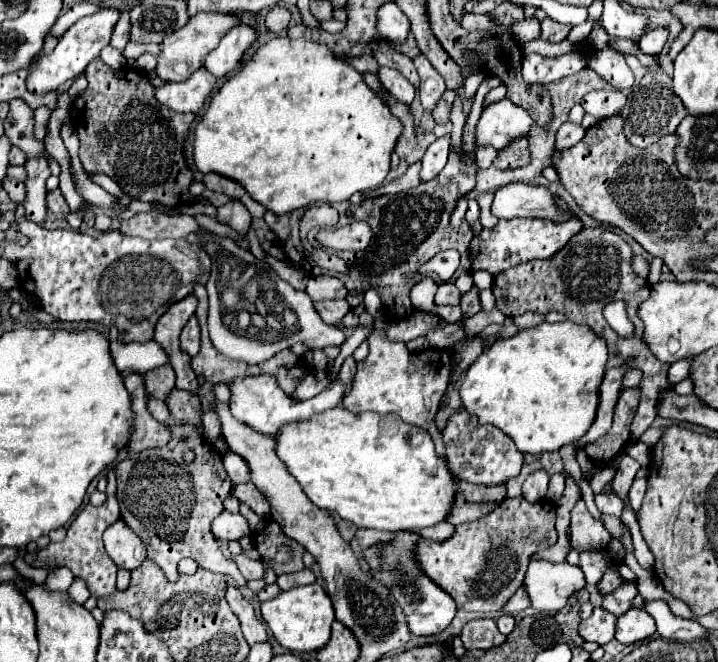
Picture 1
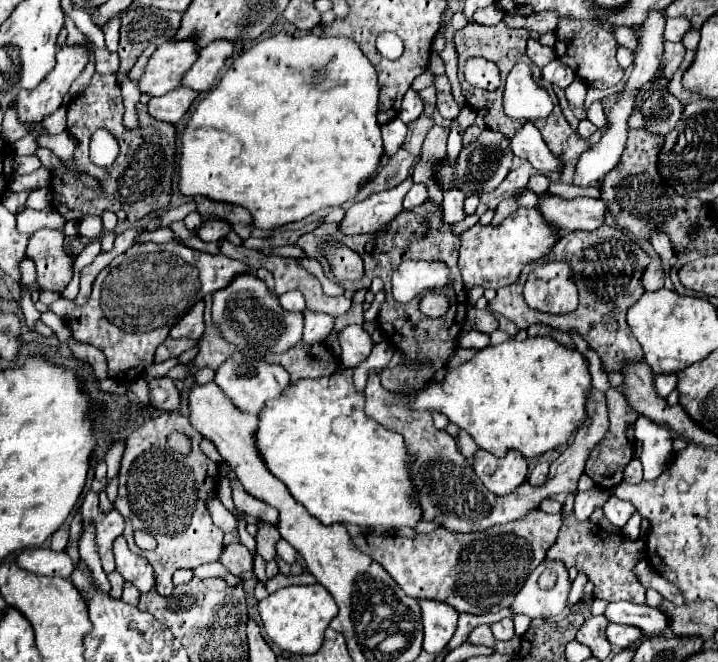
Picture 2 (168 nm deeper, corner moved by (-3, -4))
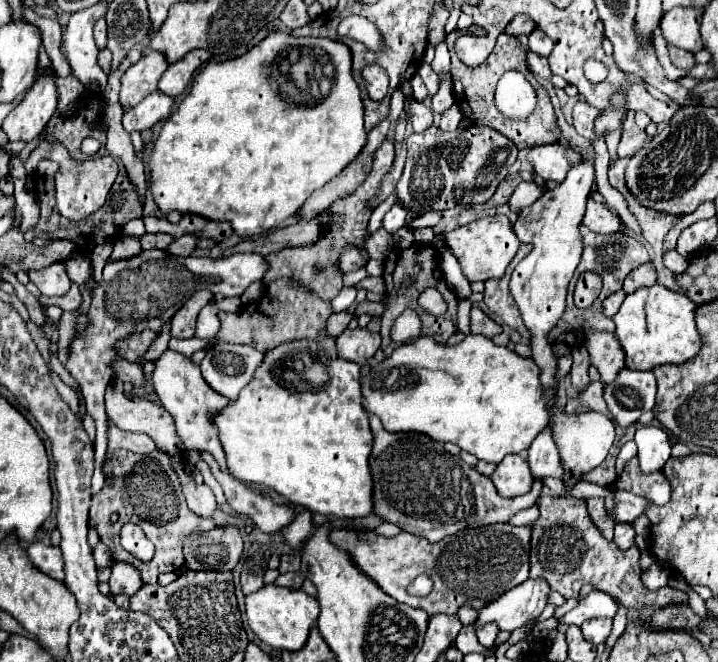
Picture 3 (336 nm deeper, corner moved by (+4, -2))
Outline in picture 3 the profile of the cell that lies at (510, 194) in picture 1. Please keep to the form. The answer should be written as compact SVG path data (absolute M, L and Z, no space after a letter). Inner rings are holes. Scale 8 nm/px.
M588 200L586 206L586 216L582 220L582 224L592 230L592 232L600 232L600 234L610 234L610 232L620 232L618 228L618 216L614 212L610 212L606 208L606 204L596 202L596 200Z

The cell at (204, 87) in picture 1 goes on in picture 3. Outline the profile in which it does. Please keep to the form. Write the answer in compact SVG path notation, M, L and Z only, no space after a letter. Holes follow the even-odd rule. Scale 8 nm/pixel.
M156 90L148 98L144 98L140 104L126 110L122 116L122 124L126 132L132 132L132 130L140 132L140 130L152 128L156 122L162 122L170 116L172 106L174 106L174 98L168 94L160 94Z

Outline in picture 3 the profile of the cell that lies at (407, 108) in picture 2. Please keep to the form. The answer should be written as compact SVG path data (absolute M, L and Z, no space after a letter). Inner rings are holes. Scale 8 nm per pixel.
M408 98L404 104L404 112L408 114L414 132L422 132L432 124L432 110L426 108L422 102L418 102L416 98Z

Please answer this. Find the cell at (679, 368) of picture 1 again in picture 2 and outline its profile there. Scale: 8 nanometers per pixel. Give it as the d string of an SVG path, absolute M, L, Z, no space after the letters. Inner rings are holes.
M659 374L655 376L655 392L659 398L667 398L669 392L675 388L677 376L675 374Z

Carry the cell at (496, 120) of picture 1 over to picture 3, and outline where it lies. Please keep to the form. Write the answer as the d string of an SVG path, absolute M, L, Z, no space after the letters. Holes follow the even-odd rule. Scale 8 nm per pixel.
M546 144L528 150L528 162L538 176L550 182L562 182L566 172L574 162L580 160L580 154L562 144Z

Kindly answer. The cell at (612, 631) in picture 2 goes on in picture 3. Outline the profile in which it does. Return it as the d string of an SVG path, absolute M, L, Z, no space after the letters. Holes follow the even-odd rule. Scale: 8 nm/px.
M608 618L588 620L588 622L584 622L580 628L582 628L584 638L586 638L588 642L600 646L600 644L606 642L606 638L608 638L610 632L612 632L612 620L608 620Z

